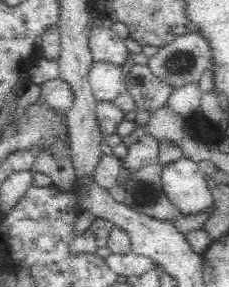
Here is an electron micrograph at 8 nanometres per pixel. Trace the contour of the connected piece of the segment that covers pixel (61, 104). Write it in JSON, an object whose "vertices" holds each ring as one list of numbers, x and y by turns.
{"vertices":[[60,77,48,80,39,85,40,94,37,98,39,106,45,106,47,110,61,114,66,119,66,113,73,103,73,92,67,82]]}

